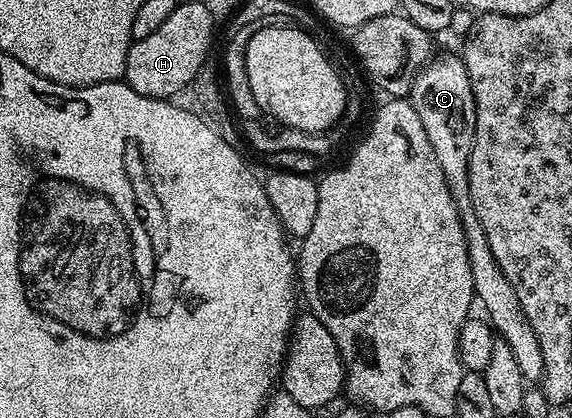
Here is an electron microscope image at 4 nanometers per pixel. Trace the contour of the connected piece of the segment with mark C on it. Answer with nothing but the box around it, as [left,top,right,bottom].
[409,53,545,383]

